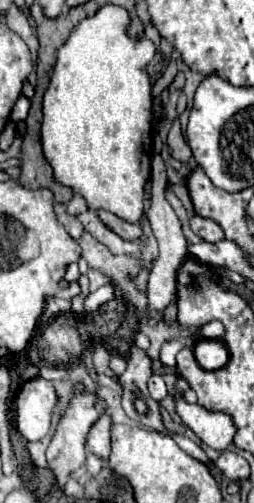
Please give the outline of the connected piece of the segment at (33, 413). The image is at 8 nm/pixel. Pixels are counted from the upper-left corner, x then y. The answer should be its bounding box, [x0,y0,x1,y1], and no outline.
[17,376,57,442]

